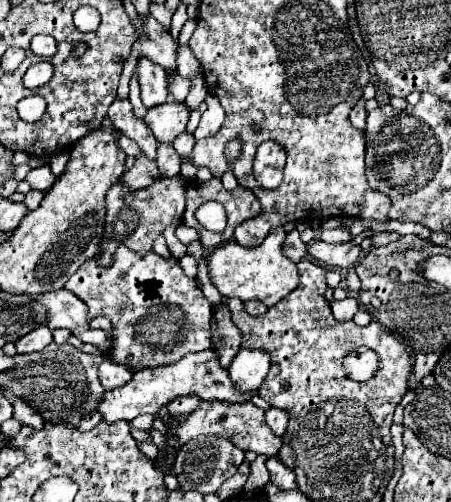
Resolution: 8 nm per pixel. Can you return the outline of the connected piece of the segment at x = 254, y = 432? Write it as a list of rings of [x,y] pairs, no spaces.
[[[202,402],[188,418],[180,418],[180,424],[176,428],[168,426],[168,464],[174,460],[174,444],[188,442],[198,436],[222,436],[226,440],[234,440],[242,450],[252,450],[256,454],[276,456],[282,440],[272,434],[264,420],[264,410],[256,408],[250,402]]]

